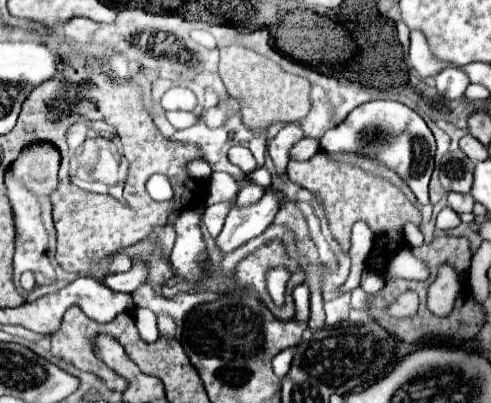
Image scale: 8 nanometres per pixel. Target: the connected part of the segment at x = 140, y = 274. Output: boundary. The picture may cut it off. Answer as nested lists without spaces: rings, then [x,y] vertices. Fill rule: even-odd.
[[[134,261],[131,271],[127,273],[115,273],[115,275],[107,275],[101,279],[103,285],[107,285],[113,291],[123,291],[123,293],[131,293],[135,291],[139,285],[145,283],[147,277],[147,267],[141,261]]]

